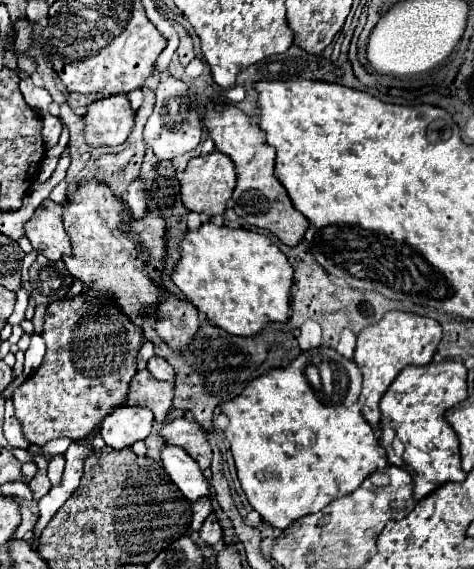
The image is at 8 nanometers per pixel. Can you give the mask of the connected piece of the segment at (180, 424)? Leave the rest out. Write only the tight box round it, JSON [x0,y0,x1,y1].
[161,418,213,470]

